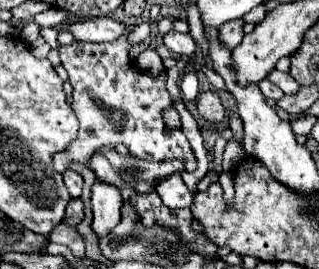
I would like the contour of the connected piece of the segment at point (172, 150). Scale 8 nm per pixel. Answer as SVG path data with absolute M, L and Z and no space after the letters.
M129 24L125 34L113 42L73 42L69 46L59 46L61 64L67 70L73 86L71 108L79 118L79 136L65 148L65 152L55 154L53 162L57 172L63 174L69 160L87 164L95 150L117 144L125 144L133 156L145 160L165 162L169 158L185 158L189 172L197 168L197 160L185 134L181 130L165 130L165 122L161 122L161 110L165 110L165 106L171 102L171 96L165 90L167 76L147 76L129 62L131 44L127 42L127 34L131 32L133 24Z

